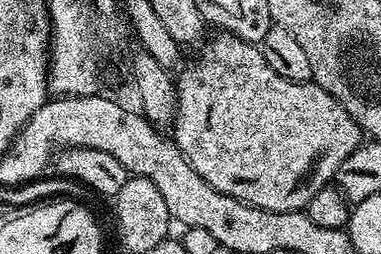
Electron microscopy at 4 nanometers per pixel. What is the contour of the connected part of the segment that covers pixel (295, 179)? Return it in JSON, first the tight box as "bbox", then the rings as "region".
{"bbox":[173,32,361,213],"region":[[[220,32],[215,36],[219,37],[213,38],[211,42],[209,42],[210,40],[206,42],[208,45],[207,50],[203,53],[203,62],[193,66],[192,69],[184,68],[178,74],[175,82],[175,94],[177,95],[177,115],[173,126],[175,144],[179,146],[179,150],[185,155],[185,159],[193,167],[193,171],[197,171],[197,175],[201,175],[201,179],[205,179],[207,183],[217,187],[222,193],[238,201],[244,201],[247,205],[269,211],[297,213],[306,210],[313,195],[317,195],[317,191],[328,188],[335,181],[335,173],[341,167],[341,163],[345,163],[345,159],[349,159],[351,152],[361,144],[359,125],[351,118],[349,111],[345,111],[345,107],[341,107],[341,103],[337,103],[337,99],[333,99],[333,95],[329,95],[329,91],[325,91],[320,85],[305,81],[290,81],[277,75],[277,71],[273,71],[273,67],[269,67],[262,48],[258,44],[243,41],[231,33]]]}

